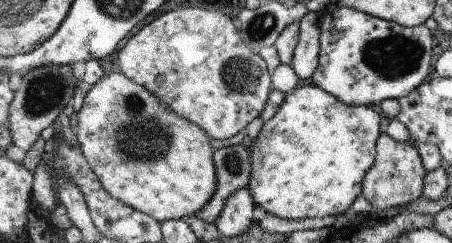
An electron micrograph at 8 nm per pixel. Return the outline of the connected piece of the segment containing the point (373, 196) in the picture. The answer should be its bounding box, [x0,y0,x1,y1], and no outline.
[361,132,427,210]

